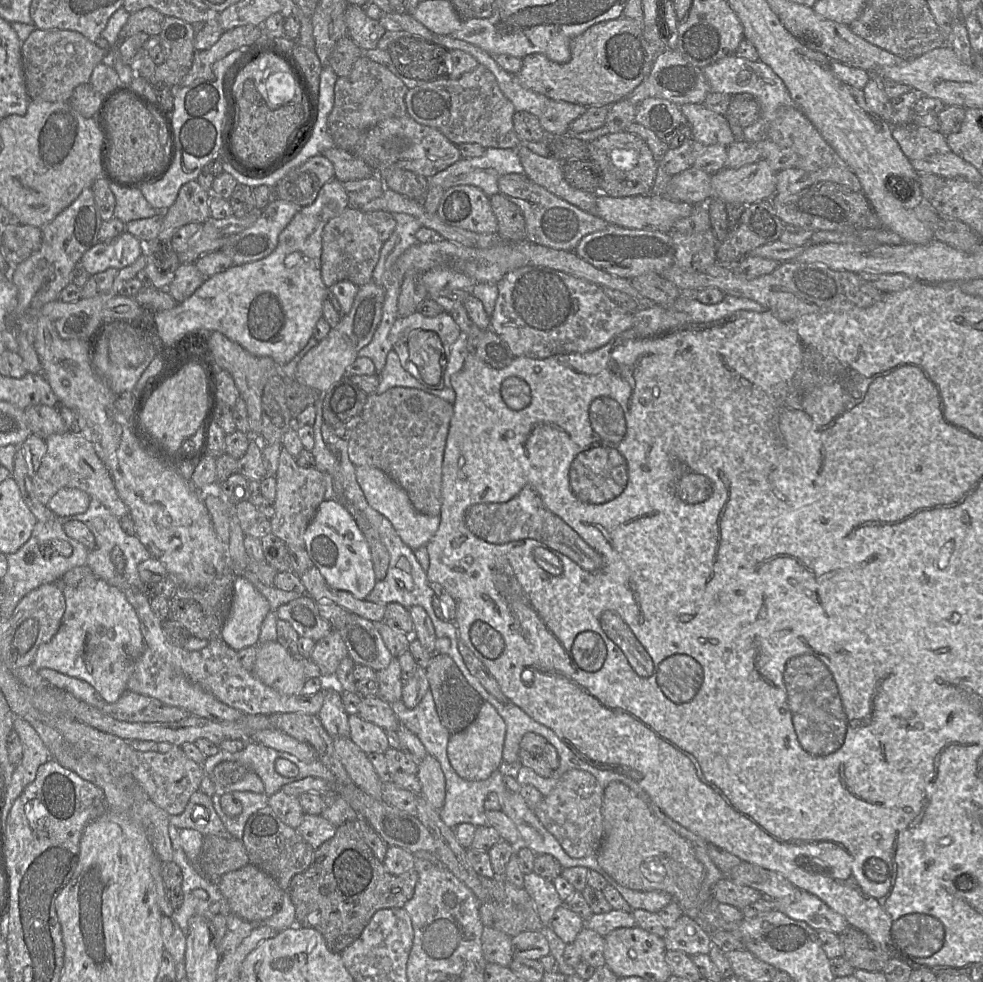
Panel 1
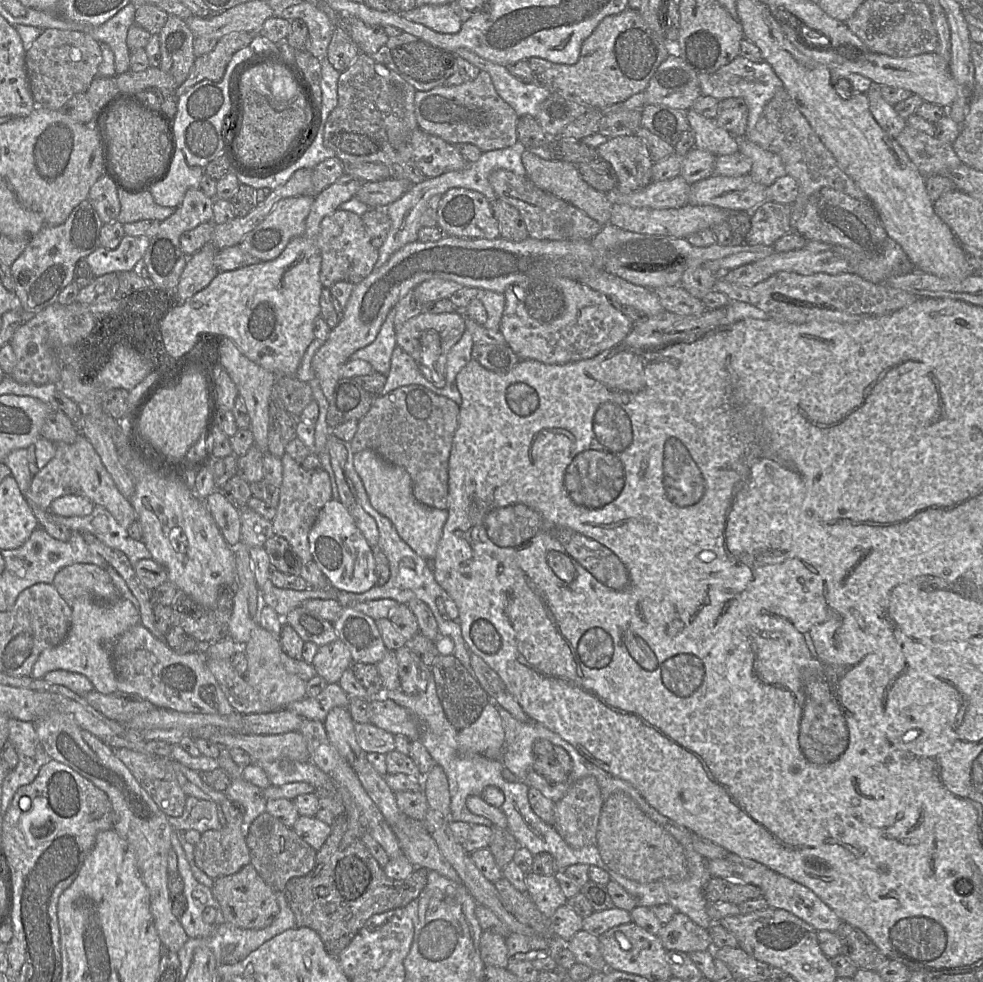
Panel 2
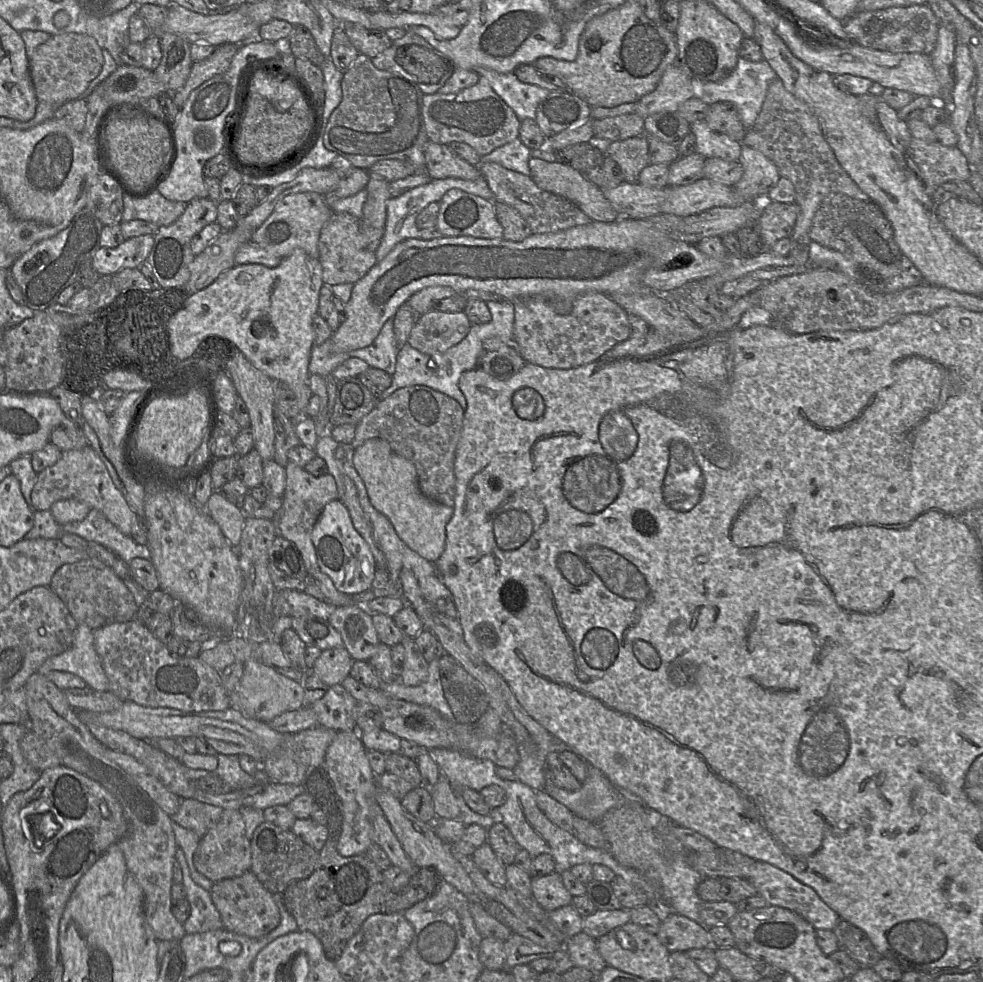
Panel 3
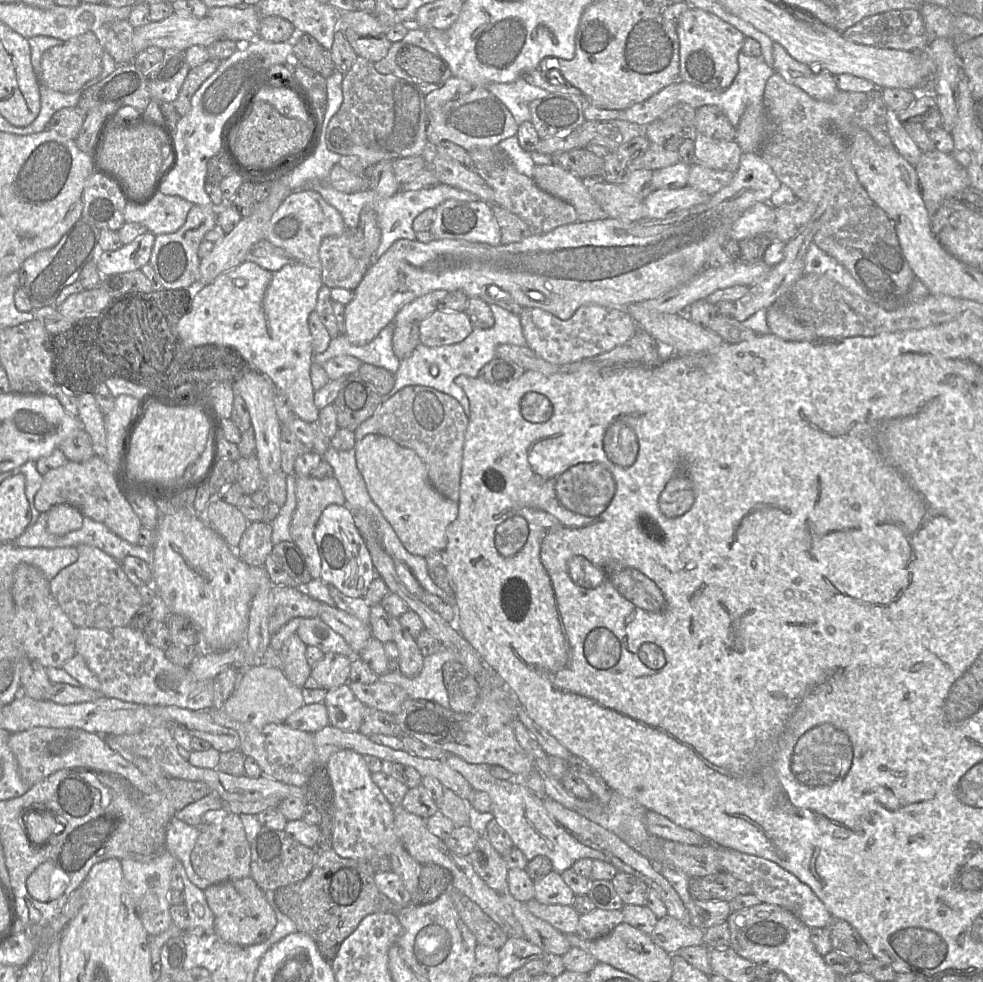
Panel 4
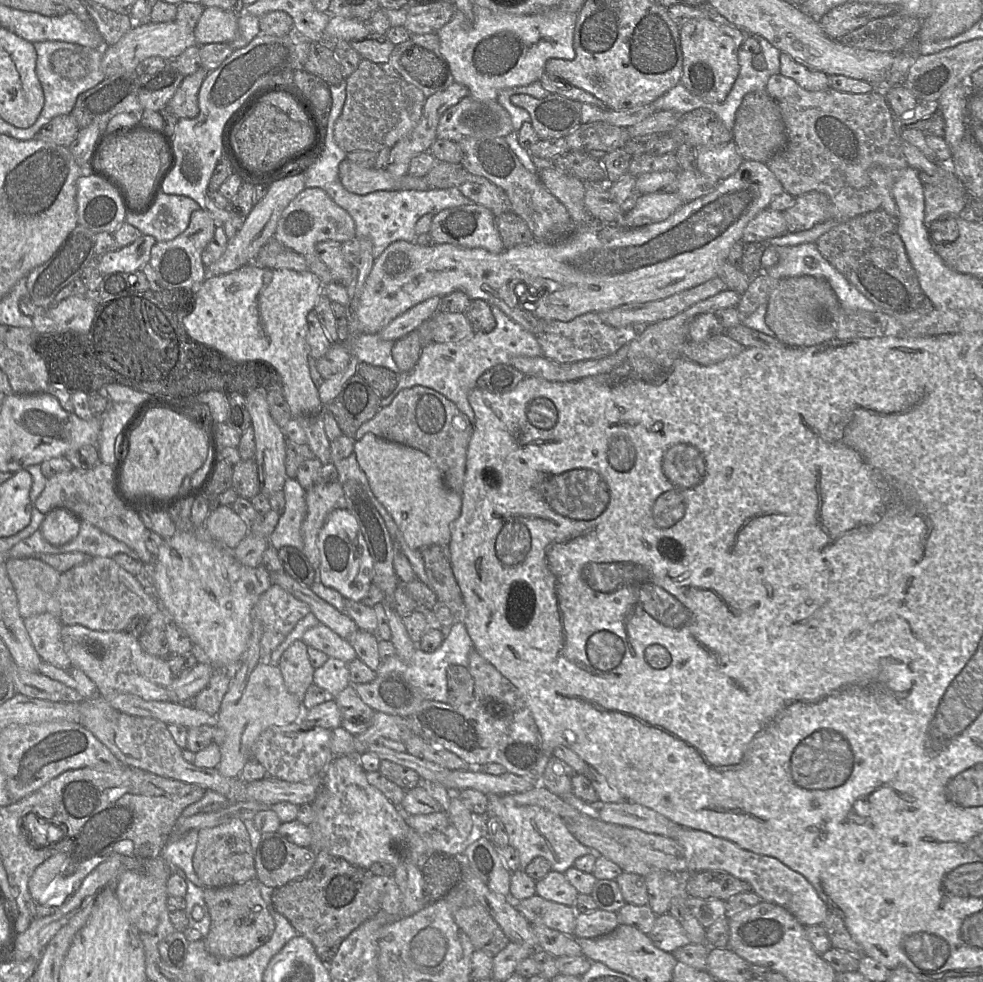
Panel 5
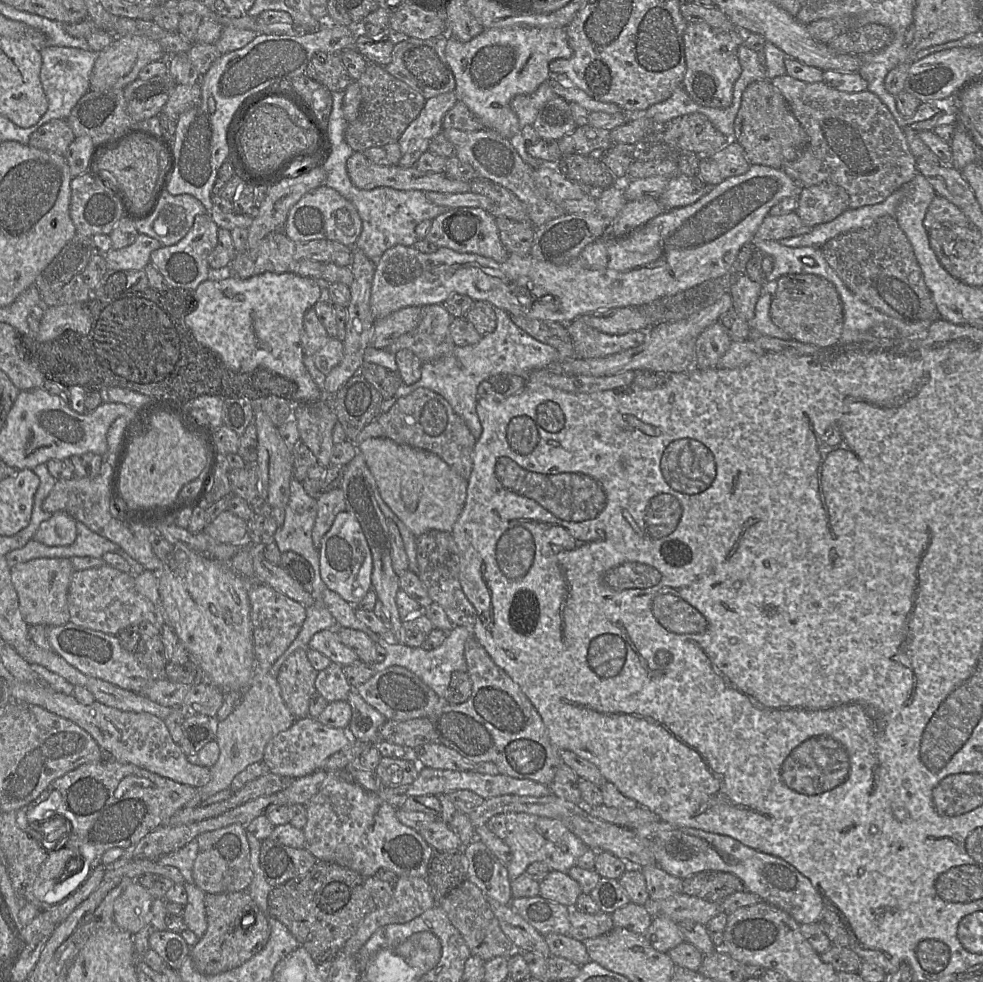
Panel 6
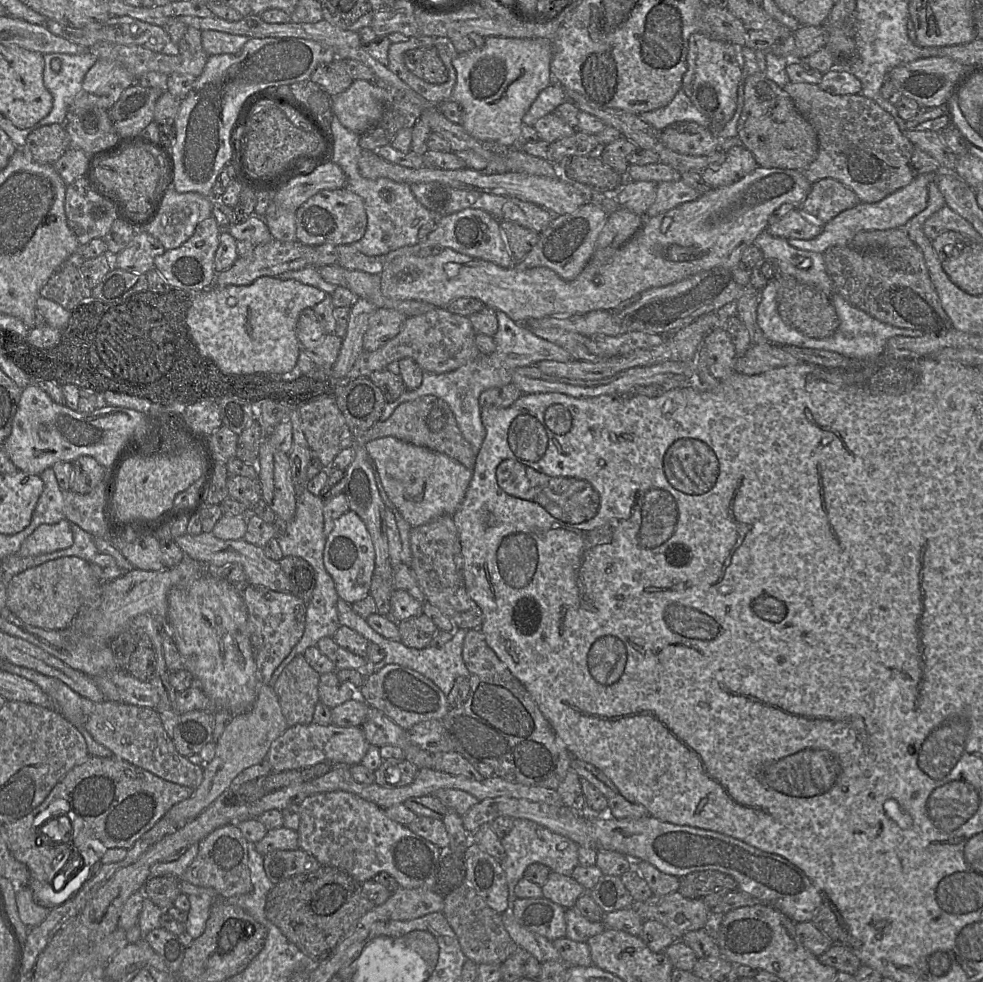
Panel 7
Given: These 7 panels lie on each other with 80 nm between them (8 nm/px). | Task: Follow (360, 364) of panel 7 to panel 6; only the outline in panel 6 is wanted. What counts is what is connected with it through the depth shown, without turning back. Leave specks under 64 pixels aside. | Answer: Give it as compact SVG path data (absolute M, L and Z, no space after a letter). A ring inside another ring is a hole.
M441 304L424 306L417 327L397 338L386 349L392 354L402 349L411 350L422 363L440 359L456 347L450 334L453 318Z

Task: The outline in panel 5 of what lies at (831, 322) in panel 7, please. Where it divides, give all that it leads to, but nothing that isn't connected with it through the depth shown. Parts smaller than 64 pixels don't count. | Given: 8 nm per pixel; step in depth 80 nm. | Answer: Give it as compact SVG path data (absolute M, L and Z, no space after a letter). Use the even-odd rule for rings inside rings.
M806 275L787 277L779 280L768 299L765 322L774 336L786 346L816 346L836 339L834 324L824 319L822 312L838 304L834 290L824 279Z

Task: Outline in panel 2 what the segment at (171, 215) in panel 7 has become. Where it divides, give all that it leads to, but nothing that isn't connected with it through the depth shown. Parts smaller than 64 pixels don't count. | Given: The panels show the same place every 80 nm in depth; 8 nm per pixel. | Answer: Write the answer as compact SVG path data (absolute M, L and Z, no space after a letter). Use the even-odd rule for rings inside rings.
M118 189L118 198L121 208L117 221L122 224L141 220L162 222L172 215L177 208L158 205L149 190L138 194L130 194L123 189Z

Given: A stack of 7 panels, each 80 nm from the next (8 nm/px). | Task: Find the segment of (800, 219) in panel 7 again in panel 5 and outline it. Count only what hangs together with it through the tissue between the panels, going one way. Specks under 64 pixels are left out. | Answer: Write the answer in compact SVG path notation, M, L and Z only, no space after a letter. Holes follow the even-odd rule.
M767 207L747 224L741 241L745 244L768 241L786 233L788 233L788 229L784 213Z

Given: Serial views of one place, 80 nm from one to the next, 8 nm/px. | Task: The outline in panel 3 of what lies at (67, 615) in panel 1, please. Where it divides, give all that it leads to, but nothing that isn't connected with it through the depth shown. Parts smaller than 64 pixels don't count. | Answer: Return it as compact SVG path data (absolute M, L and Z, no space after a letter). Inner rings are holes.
M78 625L72 646L63 653L48 658L37 672L42 675L54 670L70 672L95 690L109 691L109 680L96 652L93 632L86 625Z

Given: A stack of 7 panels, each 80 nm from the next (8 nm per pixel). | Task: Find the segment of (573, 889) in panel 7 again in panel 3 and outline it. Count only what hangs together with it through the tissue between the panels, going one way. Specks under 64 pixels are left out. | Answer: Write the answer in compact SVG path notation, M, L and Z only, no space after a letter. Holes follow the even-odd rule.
M556 871L531 877L531 888L533 899L546 912L571 904L573 896L564 886L560 873Z

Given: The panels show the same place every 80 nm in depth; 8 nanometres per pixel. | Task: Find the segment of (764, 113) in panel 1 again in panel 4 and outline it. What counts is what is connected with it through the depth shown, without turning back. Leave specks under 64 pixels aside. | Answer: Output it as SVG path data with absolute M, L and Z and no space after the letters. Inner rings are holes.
M741 51L738 55L738 64L739 71L735 79L723 91L707 90L681 80L678 80L678 86L680 84L688 90L688 96L691 98L689 102L697 103L698 107L701 107L701 104L718 106L725 113L729 122L737 127L747 106L752 103L763 103L766 82L775 73L774 68L768 66L763 57L748 56Z

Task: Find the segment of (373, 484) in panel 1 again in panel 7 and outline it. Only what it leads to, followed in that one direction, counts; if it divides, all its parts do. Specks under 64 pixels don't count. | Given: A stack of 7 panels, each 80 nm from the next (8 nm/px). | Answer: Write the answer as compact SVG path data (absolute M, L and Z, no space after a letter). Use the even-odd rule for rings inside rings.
M389 436L368 441L365 448L389 499L412 527L442 515L453 515L461 505L472 471L457 460Z

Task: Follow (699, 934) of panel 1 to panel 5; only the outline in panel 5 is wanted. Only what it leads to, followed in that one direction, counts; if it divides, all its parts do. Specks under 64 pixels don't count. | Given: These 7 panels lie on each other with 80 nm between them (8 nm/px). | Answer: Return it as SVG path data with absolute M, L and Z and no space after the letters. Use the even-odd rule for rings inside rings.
M668 912L656 917L647 936L657 948L668 953L691 942L680 923Z

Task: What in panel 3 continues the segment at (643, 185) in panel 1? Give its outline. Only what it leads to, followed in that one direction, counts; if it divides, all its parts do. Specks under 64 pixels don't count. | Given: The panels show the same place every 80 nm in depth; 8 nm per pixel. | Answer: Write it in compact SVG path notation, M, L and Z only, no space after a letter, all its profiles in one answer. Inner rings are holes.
M644 136L610 142L605 155L611 157L620 167L627 183L638 183L640 172L649 162L649 144Z

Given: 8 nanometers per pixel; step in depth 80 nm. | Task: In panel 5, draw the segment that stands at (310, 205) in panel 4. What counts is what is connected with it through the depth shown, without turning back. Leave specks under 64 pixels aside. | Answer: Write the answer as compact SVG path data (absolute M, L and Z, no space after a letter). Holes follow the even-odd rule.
M305 188L285 208L276 227L274 238L306 259L309 270L316 274L323 285L333 281L331 272L316 253L316 244L333 240L340 243L356 237L355 222L351 215L337 205L321 188Z

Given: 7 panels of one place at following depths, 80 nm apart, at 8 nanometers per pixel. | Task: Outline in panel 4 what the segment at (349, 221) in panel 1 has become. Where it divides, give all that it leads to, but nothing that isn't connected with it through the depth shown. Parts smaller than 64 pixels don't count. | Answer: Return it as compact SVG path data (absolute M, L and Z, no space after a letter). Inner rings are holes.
M347 230L340 236L326 237L320 244L321 278L330 289L339 287L354 291L372 263L352 255L352 232Z

